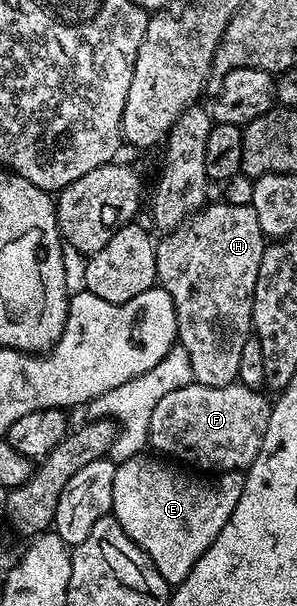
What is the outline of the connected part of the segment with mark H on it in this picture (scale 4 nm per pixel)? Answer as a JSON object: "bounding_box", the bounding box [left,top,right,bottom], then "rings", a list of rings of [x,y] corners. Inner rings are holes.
{"bounding_box":[156,200,266,388],"rings":[[[220,200],[220,202],[216,203],[214,202],[215,201],[211,204],[205,205],[204,209],[196,211],[189,221],[181,222],[175,230],[167,231],[167,233],[161,237],[164,239],[159,239],[159,241],[156,242],[156,280],[163,290],[170,292],[170,296],[176,305],[176,318],[180,321],[178,342],[179,345],[186,348],[186,352],[190,356],[190,366],[192,368],[193,379],[201,382],[203,386],[209,386],[210,388],[223,388],[224,386],[229,386],[230,383],[237,381],[238,364],[242,357],[242,347],[246,345],[246,340],[253,337],[254,334],[252,329],[254,288],[258,284],[258,268],[262,264],[266,239],[262,232],[262,224],[258,224],[258,212],[254,212],[252,205],[239,206],[238,204],[232,204],[227,200]]]}

